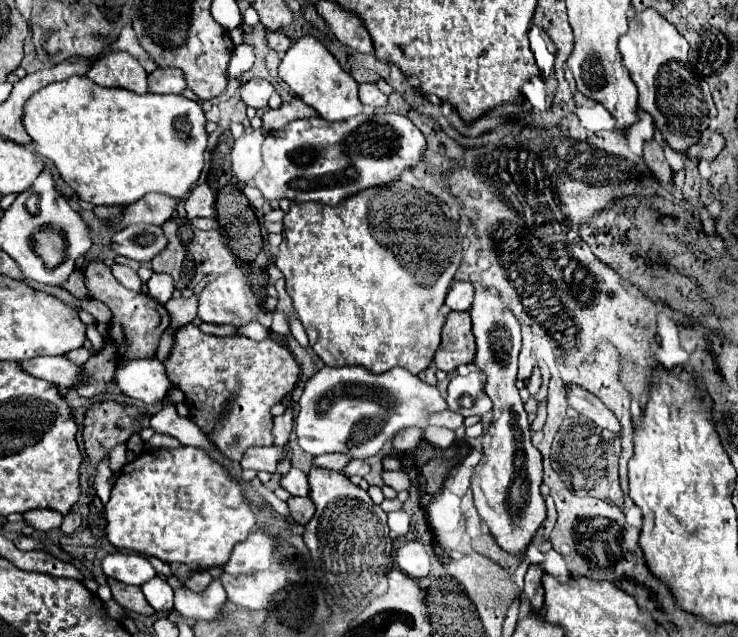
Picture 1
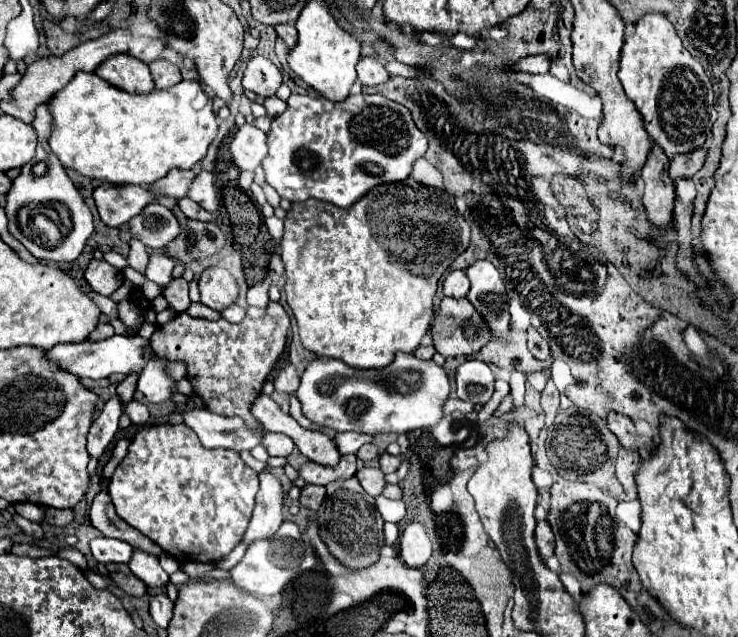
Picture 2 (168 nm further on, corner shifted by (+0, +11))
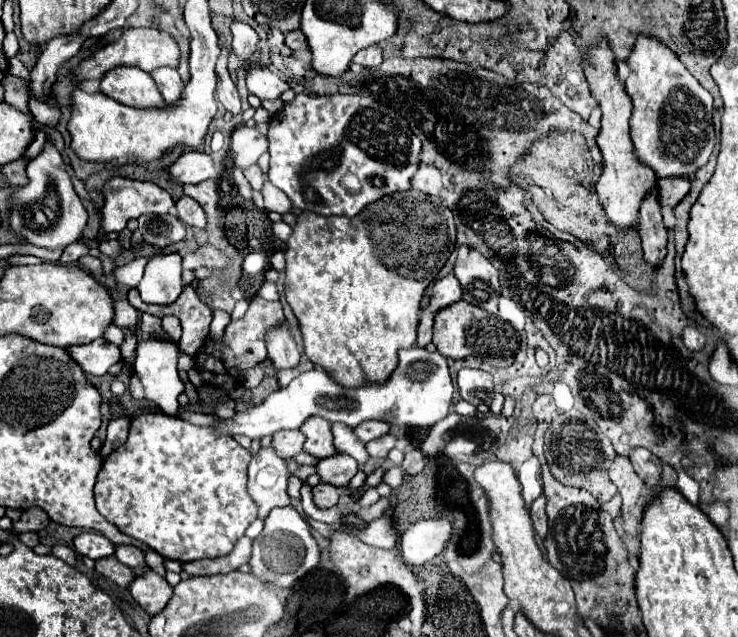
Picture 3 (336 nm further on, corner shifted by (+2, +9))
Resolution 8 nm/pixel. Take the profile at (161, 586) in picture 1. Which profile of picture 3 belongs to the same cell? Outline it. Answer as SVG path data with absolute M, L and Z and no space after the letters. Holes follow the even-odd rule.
M116 545L116 557L120 559L120 563L124 563L126 567L130 567L136 573L148 571L144 553L134 545Z

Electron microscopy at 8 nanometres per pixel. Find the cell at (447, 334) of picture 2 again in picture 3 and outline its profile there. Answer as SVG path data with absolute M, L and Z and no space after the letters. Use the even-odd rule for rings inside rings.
M458 301L436 313L432 343L444 357L464 359L468 355L514 355L518 351L520 337L500 317L492 317L490 313L472 307L466 301Z

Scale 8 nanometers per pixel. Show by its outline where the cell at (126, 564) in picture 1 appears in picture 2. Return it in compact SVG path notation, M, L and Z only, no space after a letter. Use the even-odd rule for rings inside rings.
M98 537L90 541L90 551L98 563L128 563L132 557L132 545L120 539Z

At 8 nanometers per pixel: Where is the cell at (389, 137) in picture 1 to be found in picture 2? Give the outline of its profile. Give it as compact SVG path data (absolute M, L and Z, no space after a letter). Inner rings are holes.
M292 93L288 97L288 109L272 119L268 147L270 151L262 161L262 167L266 173L266 183L272 185L280 197L292 203L318 199L348 209L376 185L406 181L414 161L426 153L428 141L426 135L414 125L412 115L404 105L378 93L356 93L344 101L326 101L324 97Z

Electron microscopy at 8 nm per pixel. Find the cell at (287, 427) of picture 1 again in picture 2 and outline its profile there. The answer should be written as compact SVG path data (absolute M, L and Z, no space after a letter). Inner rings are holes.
M290 361L282 363L280 371L274 379L274 389L280 393L294 393L298 389L298 383L300 383L300 377L298 377L294 365Z

